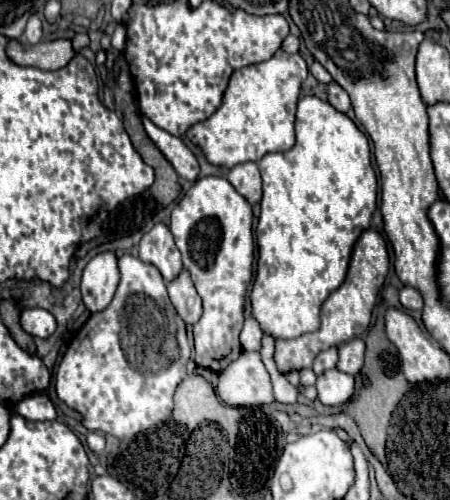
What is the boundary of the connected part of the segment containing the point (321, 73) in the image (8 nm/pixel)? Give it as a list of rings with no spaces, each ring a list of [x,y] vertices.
[[[313,61],[313,65],[309,67],[309,71],[311,71],[311,75],[313,75],[319,83],[323,83],[323,85],[333,83],[333,77],[329,75],[329,71],[327,71],[319,61]]]

